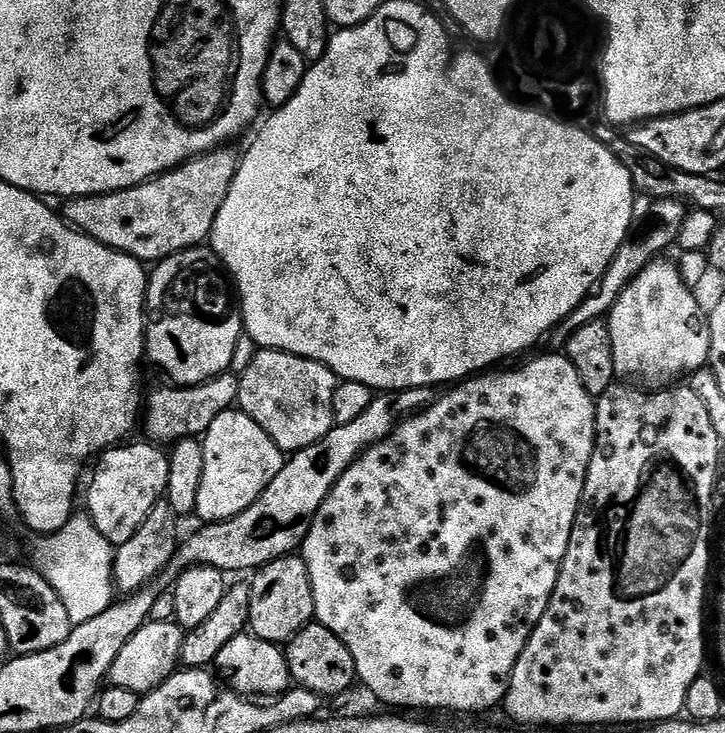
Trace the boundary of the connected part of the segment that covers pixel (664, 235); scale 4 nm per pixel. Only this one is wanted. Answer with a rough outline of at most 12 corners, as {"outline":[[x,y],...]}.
{"outline":[[652,200],[599,284],[559,326],[553,349],[604,320],[622,290],[679,241],[685,201]]}

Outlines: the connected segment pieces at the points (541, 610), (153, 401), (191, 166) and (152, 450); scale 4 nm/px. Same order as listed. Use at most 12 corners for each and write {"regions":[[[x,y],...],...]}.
{"regions":[[[477,374],[312,517],[392,710],[484,712],[546,614],[596,402]],[[232,371],[147,393],[142,432],[171,446],[203,437],[238,401]],[[213,148],[145,184],[63,201],[70,228],[141,262],[199,248],[236,177]],[[152,442],[103,453],[86,515],[130,542],[168,490],[169,453]]]}

